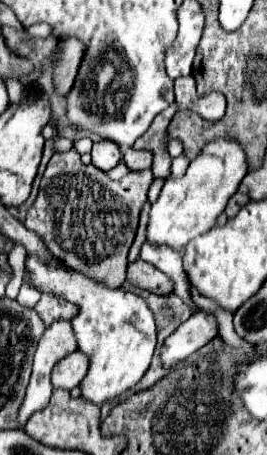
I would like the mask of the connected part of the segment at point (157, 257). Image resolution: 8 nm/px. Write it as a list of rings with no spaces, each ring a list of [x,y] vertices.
[[[144,243],[140,249],[140,259],[144,259],[146,263],[154,263],[160,271],[164,271],[174,283],[174,293],[191,308],[193,313],[200,311],[190,295],[190,281],[182,267],[182,257],[176,251],[172,251],[170,247],[156,247]]]

